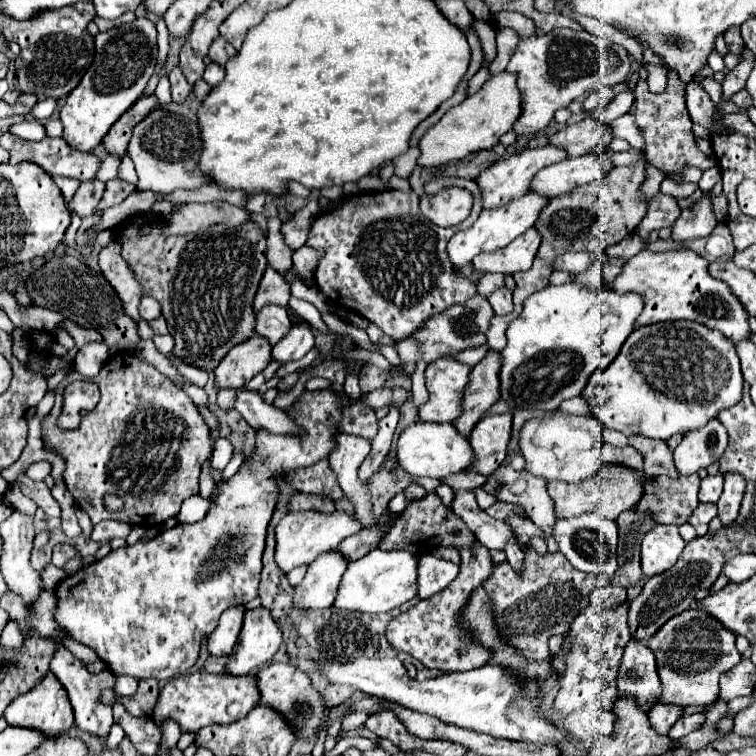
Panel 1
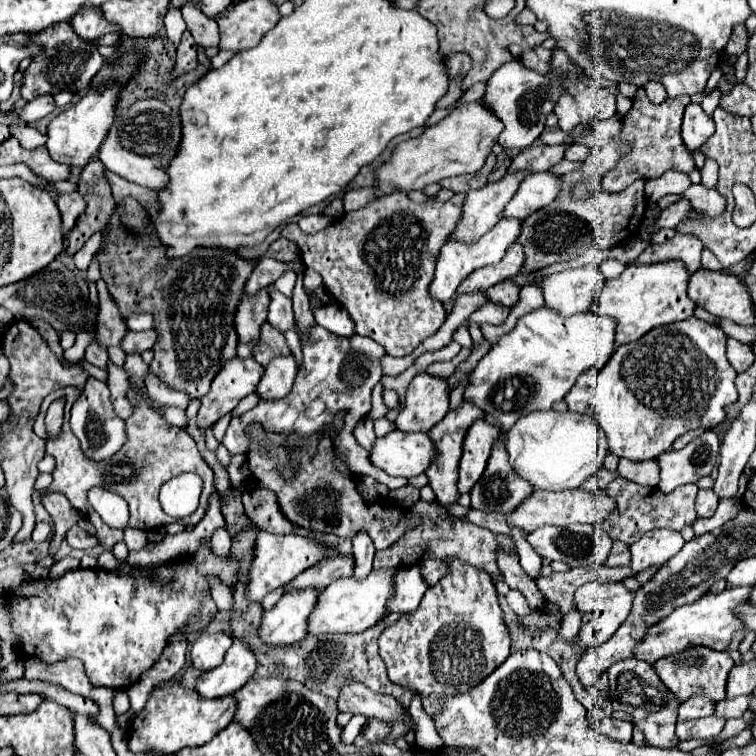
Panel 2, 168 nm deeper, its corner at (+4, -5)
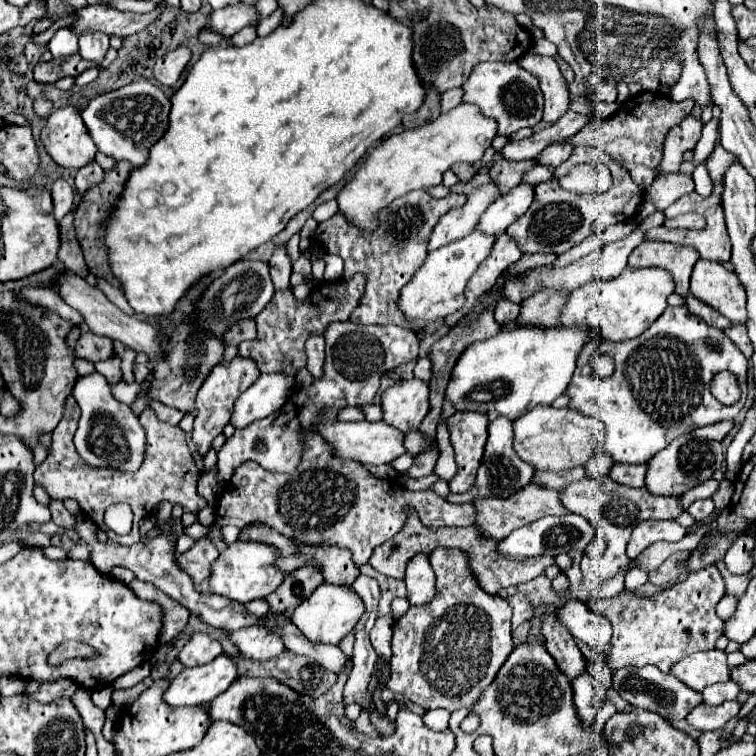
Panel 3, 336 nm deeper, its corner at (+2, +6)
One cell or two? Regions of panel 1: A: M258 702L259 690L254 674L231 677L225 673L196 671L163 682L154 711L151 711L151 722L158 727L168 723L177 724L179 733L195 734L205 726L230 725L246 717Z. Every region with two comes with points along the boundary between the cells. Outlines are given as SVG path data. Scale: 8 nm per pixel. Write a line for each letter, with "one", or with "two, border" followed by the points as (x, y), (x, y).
A: one

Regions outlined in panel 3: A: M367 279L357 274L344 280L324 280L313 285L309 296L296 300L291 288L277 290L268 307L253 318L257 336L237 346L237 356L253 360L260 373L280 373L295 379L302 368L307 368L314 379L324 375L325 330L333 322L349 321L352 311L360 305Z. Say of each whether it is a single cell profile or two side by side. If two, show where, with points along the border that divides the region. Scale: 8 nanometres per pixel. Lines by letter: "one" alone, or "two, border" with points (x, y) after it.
A: two, border (323, 336), (314, 333), (305, 342), (305, 367)

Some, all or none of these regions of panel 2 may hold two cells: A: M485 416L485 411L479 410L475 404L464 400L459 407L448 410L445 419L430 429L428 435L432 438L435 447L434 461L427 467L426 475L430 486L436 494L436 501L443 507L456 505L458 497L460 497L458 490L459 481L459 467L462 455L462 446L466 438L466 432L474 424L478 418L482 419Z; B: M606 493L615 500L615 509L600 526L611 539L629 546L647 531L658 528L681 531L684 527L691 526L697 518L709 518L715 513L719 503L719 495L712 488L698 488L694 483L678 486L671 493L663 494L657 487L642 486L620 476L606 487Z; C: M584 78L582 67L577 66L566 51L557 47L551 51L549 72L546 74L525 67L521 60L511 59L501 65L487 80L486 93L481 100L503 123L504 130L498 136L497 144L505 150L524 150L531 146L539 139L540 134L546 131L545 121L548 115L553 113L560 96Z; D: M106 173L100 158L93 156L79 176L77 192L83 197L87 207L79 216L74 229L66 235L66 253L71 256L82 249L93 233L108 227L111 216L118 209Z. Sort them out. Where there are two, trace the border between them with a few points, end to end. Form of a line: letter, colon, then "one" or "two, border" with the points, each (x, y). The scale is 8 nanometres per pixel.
A: one
B: two, border (699, 488), (694, 499), (694, 509), (697, 517)
C: one
D: one

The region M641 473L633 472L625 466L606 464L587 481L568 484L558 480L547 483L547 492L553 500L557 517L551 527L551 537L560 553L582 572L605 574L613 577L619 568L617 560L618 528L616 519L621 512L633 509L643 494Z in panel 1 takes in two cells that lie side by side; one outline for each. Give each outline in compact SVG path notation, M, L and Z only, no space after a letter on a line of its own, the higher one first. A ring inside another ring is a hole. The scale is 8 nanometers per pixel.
M606 464L587 481L578 484L568 484L558 480L547 483L547 492L553 500L554 512L557 519L572 518L581 514L599 514L609 520L616 520L621 512L633 509L639 497L643 494L640 480L644 479L641 473L633 472L625 466Z
M587 513L572 518L557 519L551 527L551 537L560 553L582 572L605 574L613 577L619 568L617 560L618 528L615 520L609 520L599 514Z

